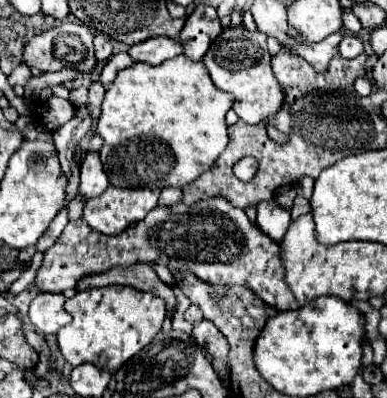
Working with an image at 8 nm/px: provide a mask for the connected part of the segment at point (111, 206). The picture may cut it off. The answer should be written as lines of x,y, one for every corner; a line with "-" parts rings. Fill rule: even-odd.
109,185
103,195
85,203
83,219
89,227
105,235
117,235
157,207
157,199
159,191
131,191

